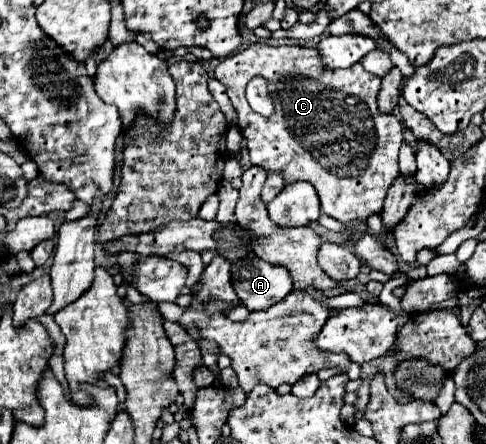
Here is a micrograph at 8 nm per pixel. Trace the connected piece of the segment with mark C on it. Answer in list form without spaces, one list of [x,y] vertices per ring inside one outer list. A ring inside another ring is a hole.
[[[251,44],[245,50],[221,60],[221,64],[215,68],[215,78],[227,86],[227,96],[239,116],[237,126],[247,140],[247,152],[255,166],[281,174],[285,184],[297,180],[311,182],[319,194],[321,210],[339,222],[365,220],[367,216],[381,212],[387,188],[399,174],[397,154],[403,142],[403,126],[395,114],[383,114],[377,106],[377,94],[381,86],[379,76],[365,72],[359,62],[345,70],[331,70],[323,66],[323,58],[317,48],[275,48],[267,44]],[[235,72],[251,72],[251,76],[261,74],[267,78],[271,96],[275,100],[273,116],[263,118],[251,110],[245,100],[245,86],[249,78],[237,76]]]

